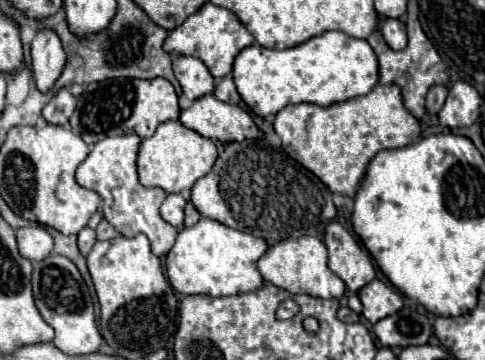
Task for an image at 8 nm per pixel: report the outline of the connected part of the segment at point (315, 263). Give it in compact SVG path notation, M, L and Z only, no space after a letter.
M301 236L295 240L283 240L269 248L269 252L257 262L265 282L271 282L289 294L309 294L315 298L341 298L345 294L345 282L335 276L327 266L327 248L313 236Z

